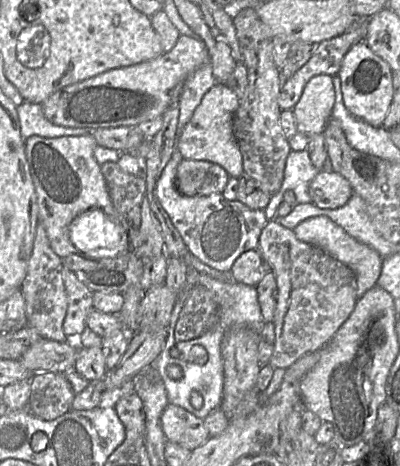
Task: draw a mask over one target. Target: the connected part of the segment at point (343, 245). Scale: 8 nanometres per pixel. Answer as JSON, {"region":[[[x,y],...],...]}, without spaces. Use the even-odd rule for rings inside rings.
{"region":[[[317,216],[308,218],[301,222],[293,232],[299,241],[320,248],[353,271],[357,283],[357,300],[371,288],[377,286],[382,270],[383,258],[370,246],[351,237],[343,228],[328,217]]]}

